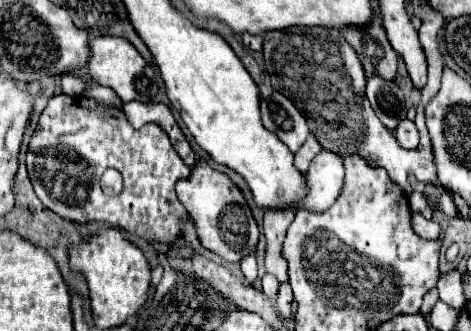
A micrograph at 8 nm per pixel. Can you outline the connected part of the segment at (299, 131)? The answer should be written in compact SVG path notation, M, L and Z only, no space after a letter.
M273 93L261 101L261 119L263 125L273 131L293 153L299 151L309 135L305 117L281 93Z

